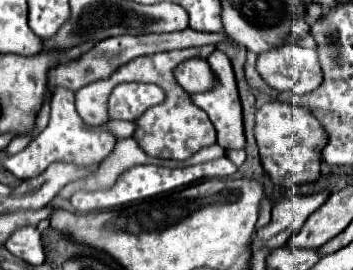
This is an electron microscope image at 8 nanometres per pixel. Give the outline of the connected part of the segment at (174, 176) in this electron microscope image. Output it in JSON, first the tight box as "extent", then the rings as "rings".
{"extent":[69,157,237,213],"rings":[[[221,157],[217,161],[207,161],[203,165],[193,165],[193,167],[185,167],[185,169],[169,169],[169,167],[159,167],[159,165],[135,165],[131,169],[127,169],[125,173],[119,175],[117,183],[109,189],[101,189],[101,191],[77,191],[69,201],[73,205],[73,209],[77,213],[93,213],[93,211],[101,211],[101,209],[111,209],[117,205],[125,205],[137,199],[147,199],[159,193],[165,193],[169,189],[181,187],[181,185],[189,185],[201,179],[213,179],[213,177],[229,177],[237,171],[235,163],[231,163],[227,157]]]}

